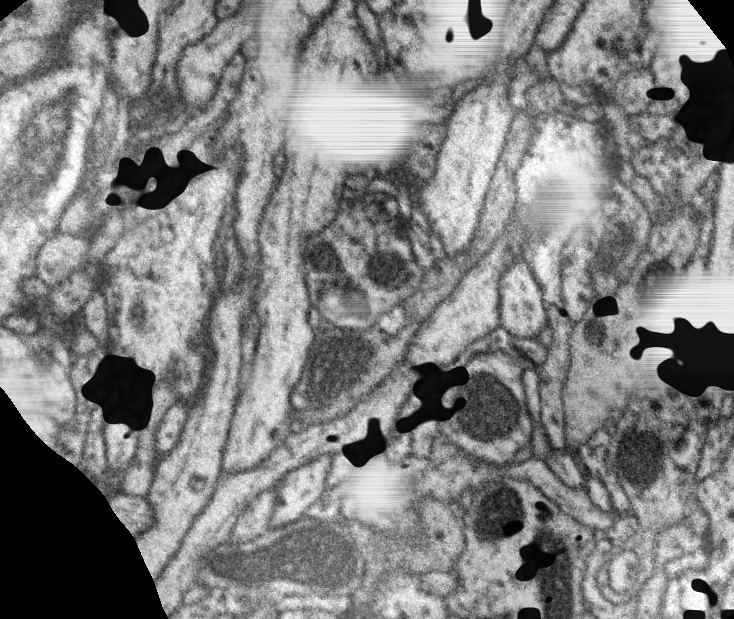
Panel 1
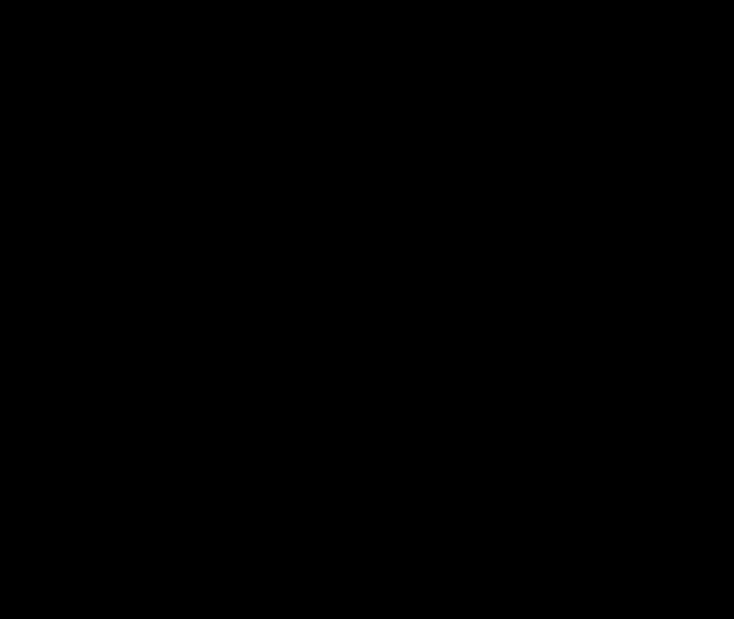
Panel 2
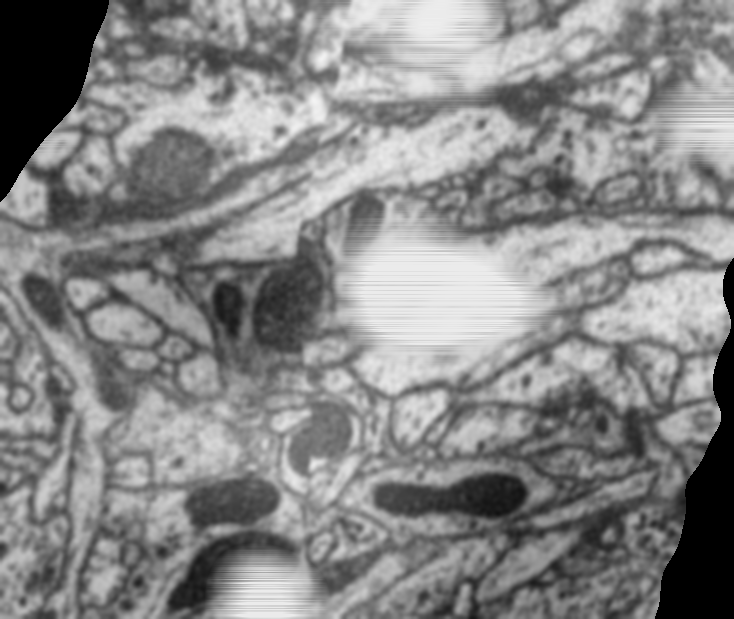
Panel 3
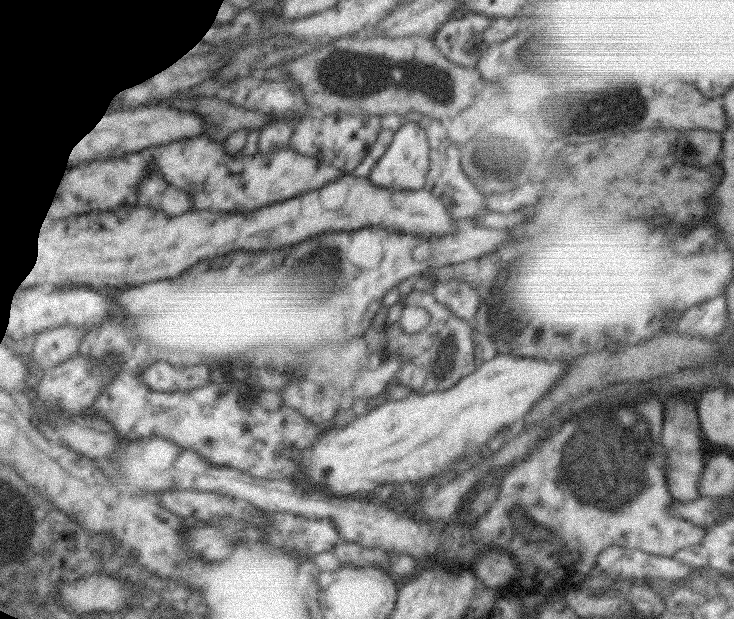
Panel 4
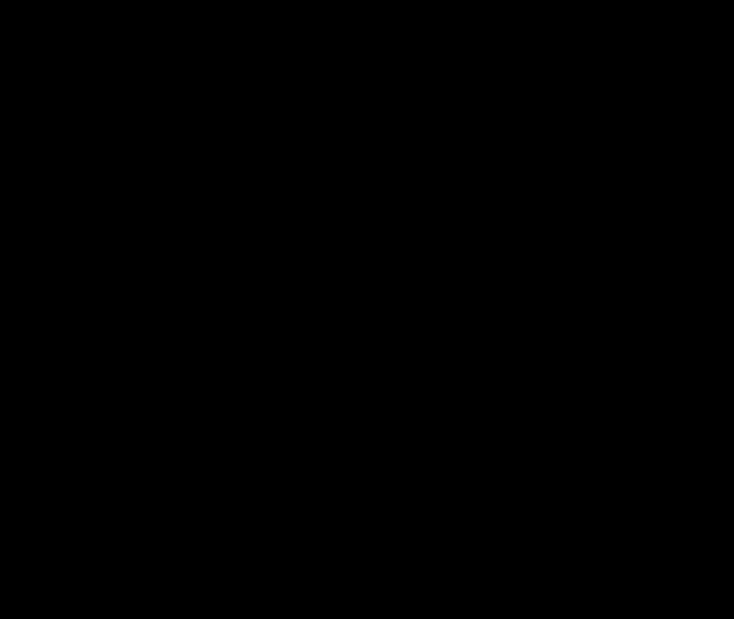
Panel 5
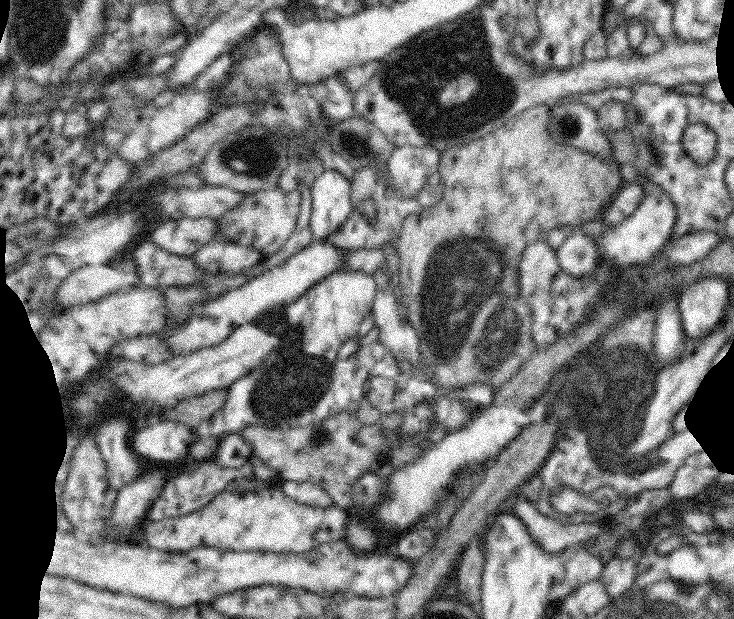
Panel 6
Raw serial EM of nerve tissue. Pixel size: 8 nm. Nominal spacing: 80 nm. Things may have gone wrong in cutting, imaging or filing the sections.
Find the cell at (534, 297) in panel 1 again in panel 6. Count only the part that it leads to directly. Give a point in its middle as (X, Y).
(331, 204)

